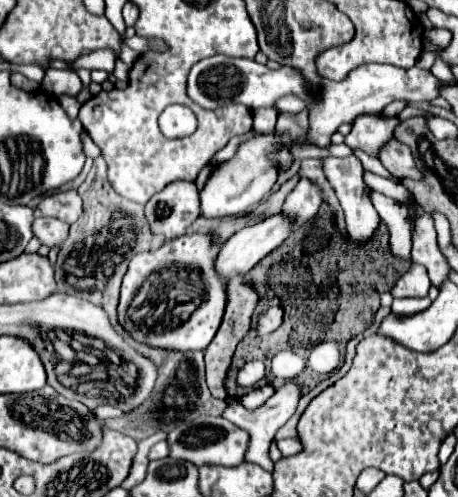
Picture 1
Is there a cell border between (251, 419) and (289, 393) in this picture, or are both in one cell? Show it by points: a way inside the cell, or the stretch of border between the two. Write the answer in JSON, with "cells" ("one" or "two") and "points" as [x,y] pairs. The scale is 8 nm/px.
{"cells":"one","points":[[274,412]]}

